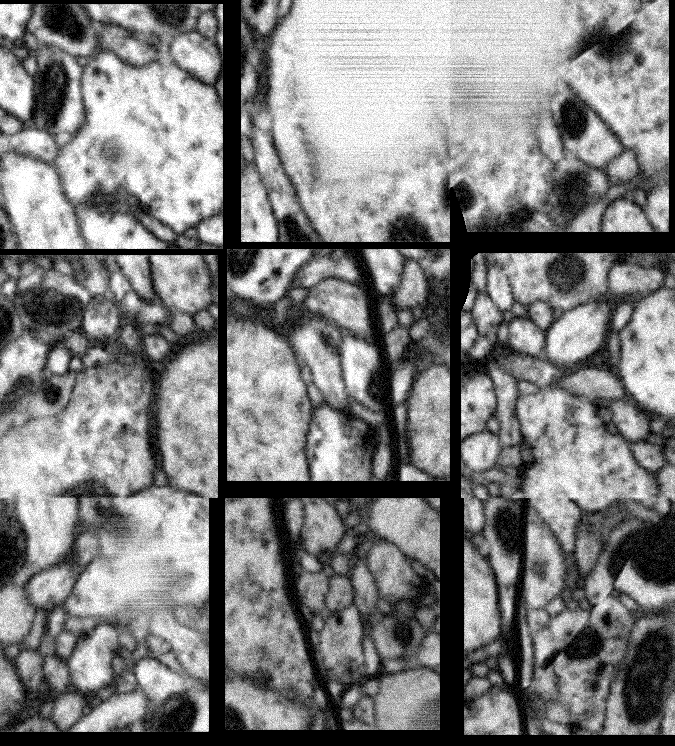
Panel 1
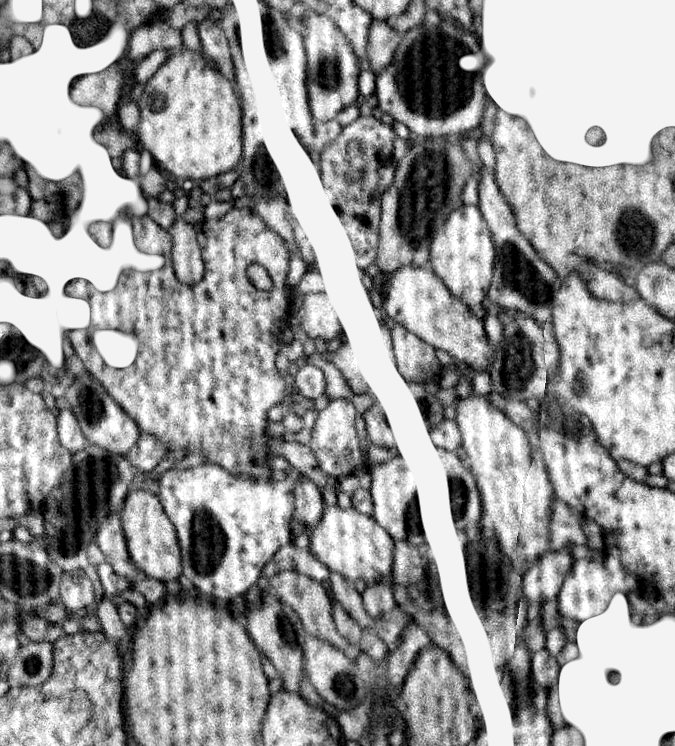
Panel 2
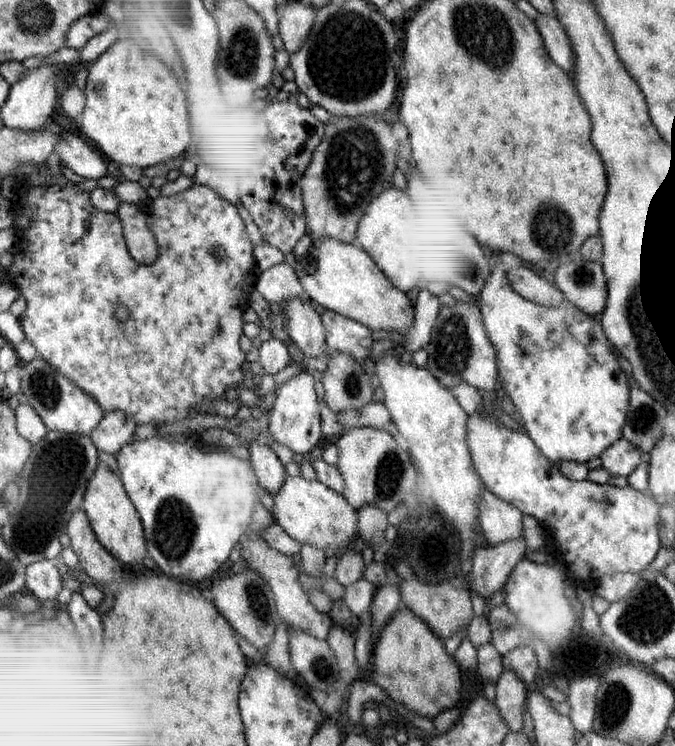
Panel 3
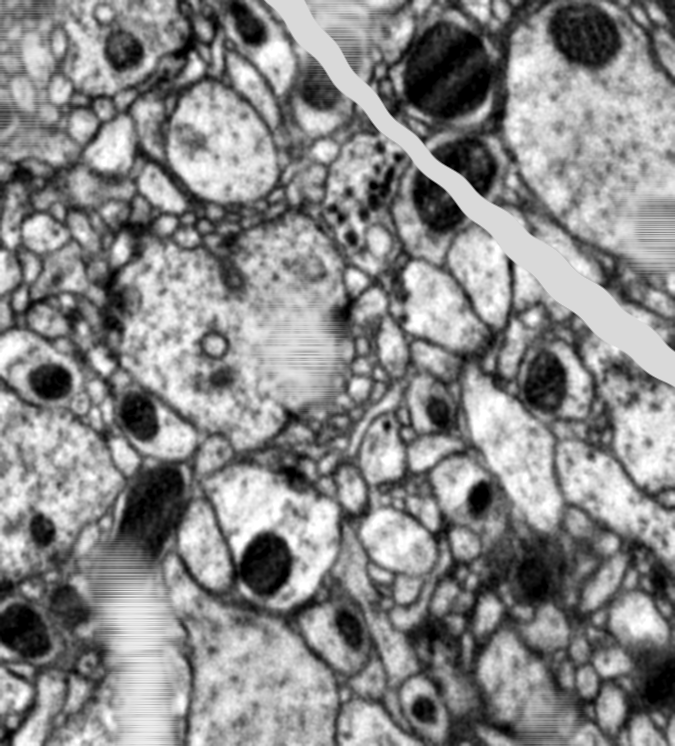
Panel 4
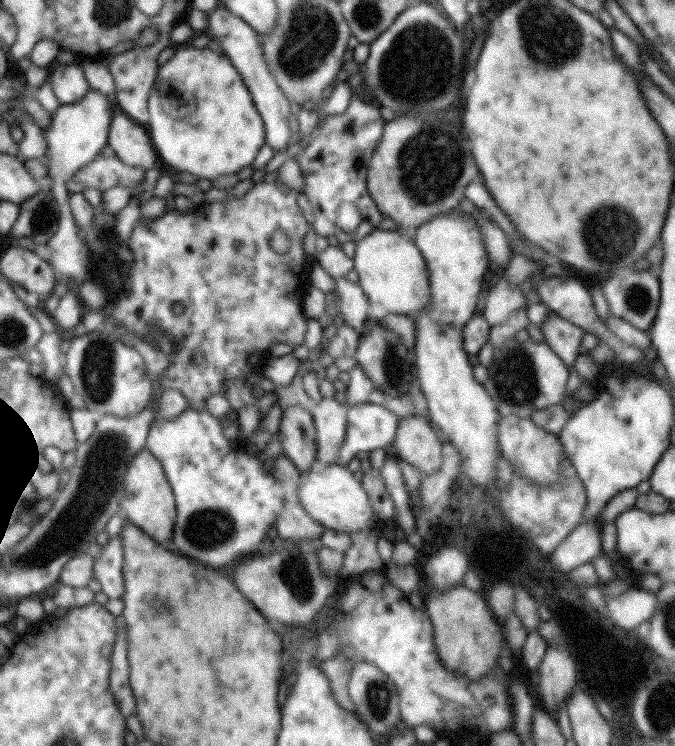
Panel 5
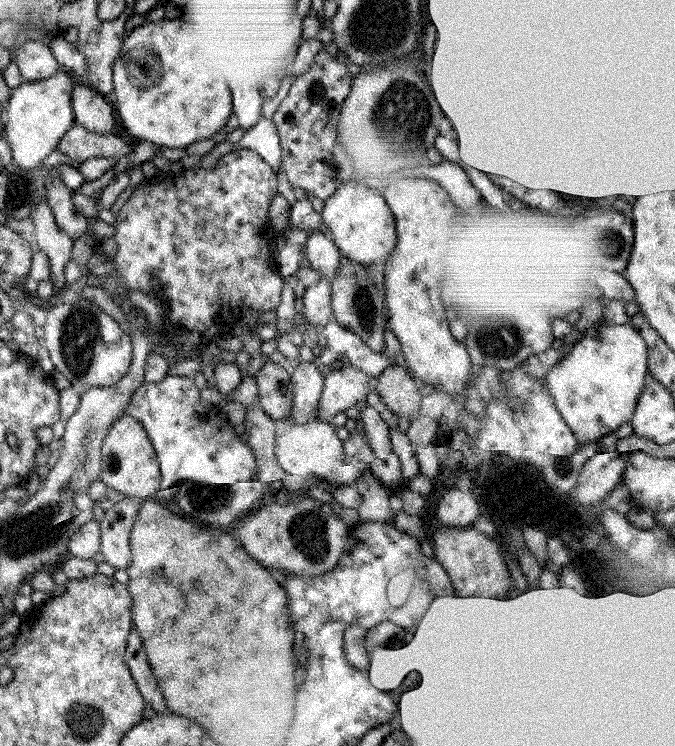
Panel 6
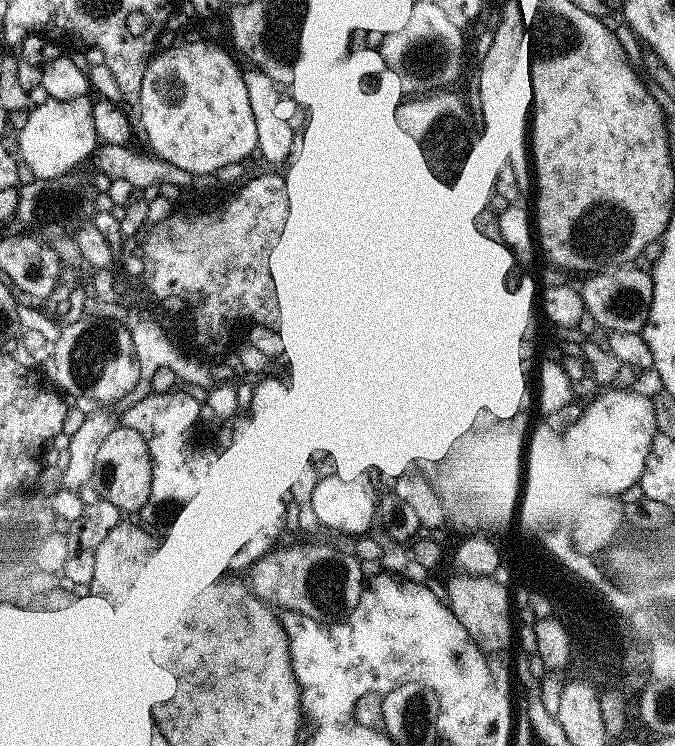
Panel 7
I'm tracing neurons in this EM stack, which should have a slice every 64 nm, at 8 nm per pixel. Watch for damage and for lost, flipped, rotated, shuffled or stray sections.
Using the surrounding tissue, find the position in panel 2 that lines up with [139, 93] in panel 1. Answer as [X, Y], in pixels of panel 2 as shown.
[606, 328]

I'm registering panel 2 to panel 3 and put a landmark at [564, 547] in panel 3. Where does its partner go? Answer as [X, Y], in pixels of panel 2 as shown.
[626, 549]

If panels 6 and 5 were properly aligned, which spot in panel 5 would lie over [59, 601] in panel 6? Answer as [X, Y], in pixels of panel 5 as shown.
[44, 628]

